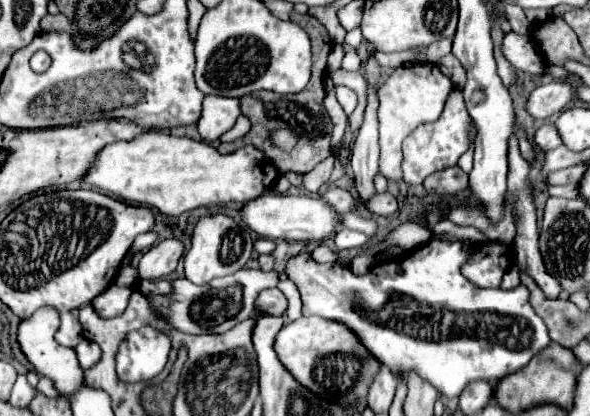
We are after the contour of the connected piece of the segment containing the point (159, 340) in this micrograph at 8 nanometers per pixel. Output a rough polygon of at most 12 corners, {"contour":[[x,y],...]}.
{"contour":[[156,328],[128,334],[116,354],[124,382],[162,372],[170,340]]}

